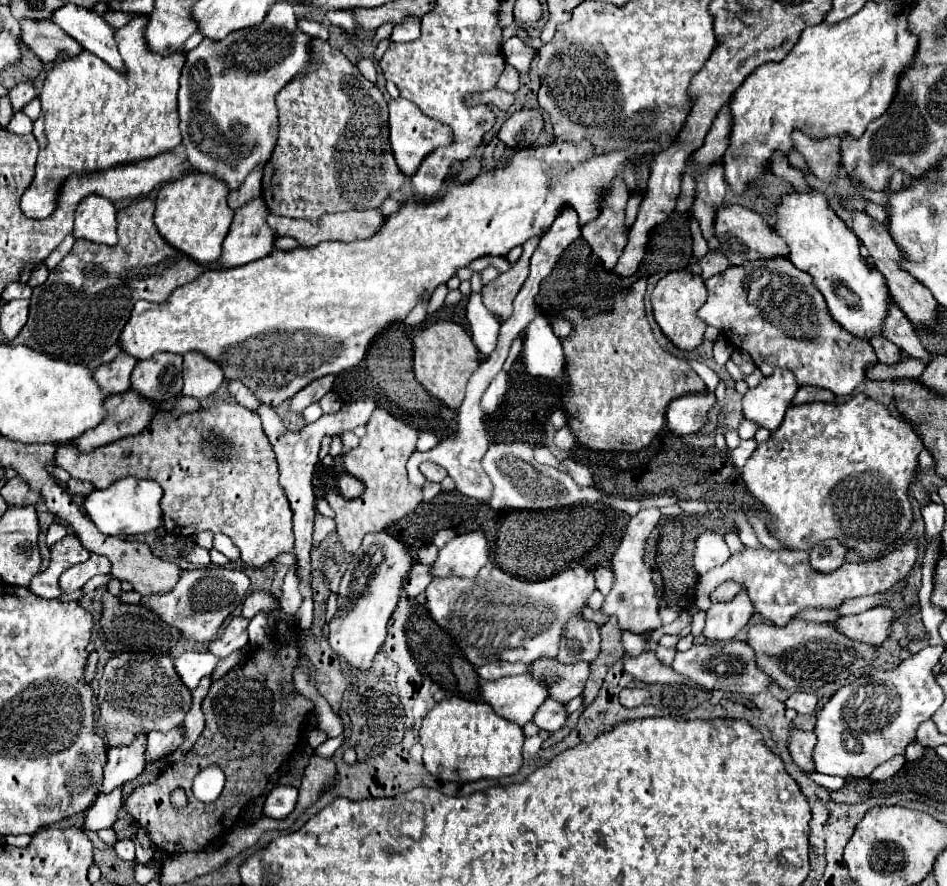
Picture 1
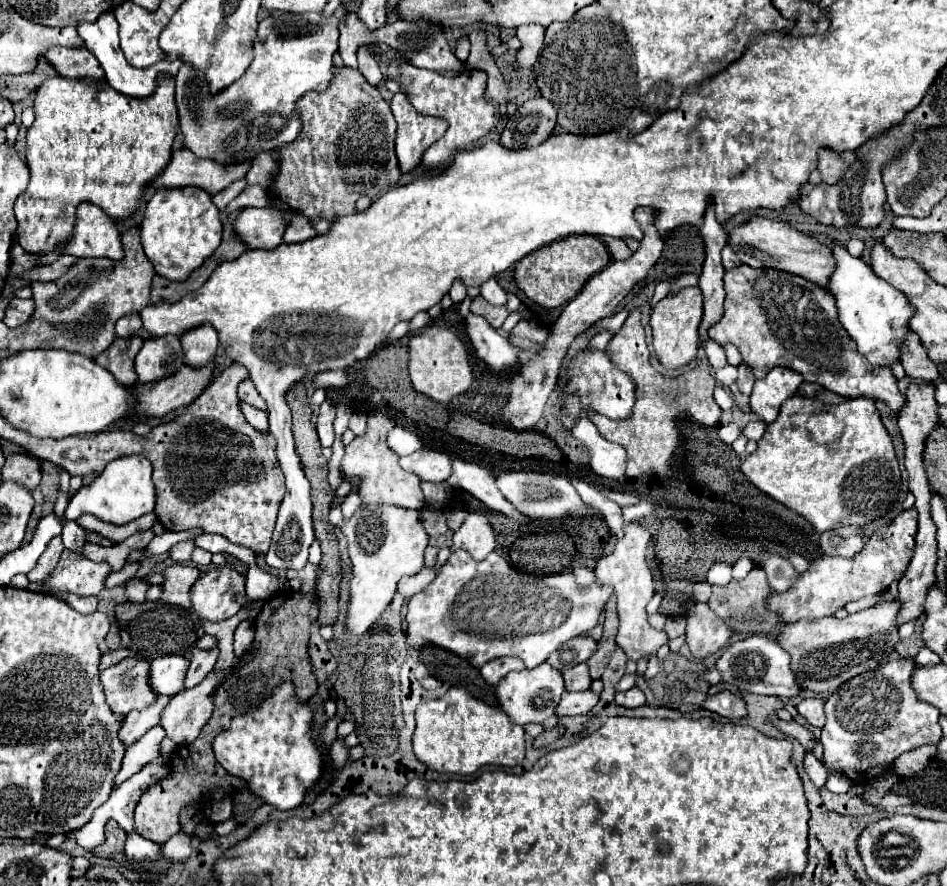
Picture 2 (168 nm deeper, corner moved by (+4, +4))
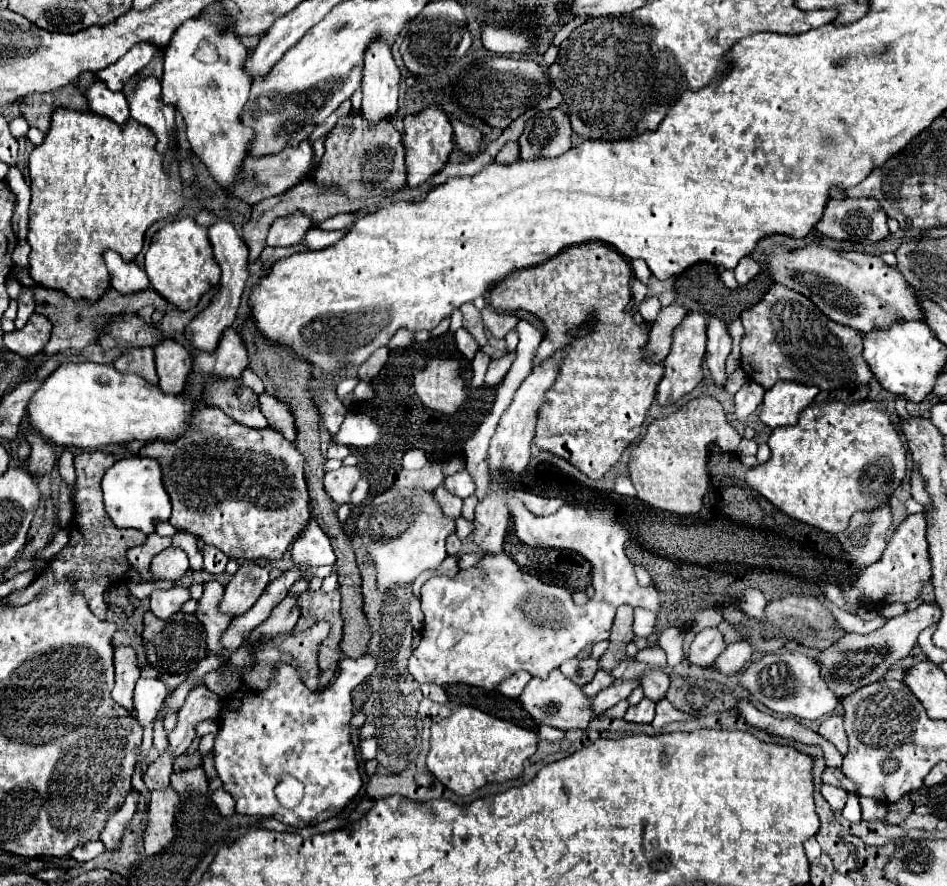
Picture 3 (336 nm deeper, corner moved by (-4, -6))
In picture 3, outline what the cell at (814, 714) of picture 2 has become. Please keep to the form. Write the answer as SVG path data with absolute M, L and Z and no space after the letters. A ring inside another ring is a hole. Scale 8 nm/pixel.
M827 717L827 719L819 725L817 733L819 733L821 737L825 737L827 741L831 741L841 755L847 753L849 741L847 741L845 729L843 729L843 717Z

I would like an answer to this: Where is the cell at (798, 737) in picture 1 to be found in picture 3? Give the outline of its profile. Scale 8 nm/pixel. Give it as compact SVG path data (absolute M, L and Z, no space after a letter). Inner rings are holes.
M823 785L821 793L823 793L823 797L827 799L827 803L831 805L833 811L843 811L843 807L847 803L847 791L831 787L831 785Z

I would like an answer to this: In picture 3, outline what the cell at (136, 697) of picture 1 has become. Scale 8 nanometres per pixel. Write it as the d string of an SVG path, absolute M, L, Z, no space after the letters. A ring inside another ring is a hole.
M117 645L115 647L115 689L113 699L133 711L133 689L135 681L139 679L141 671L137 665L137 651L131 645Z

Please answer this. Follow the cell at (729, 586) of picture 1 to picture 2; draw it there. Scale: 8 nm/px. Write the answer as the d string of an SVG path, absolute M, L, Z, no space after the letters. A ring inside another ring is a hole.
M755 567L745 579L731 581L727 585L713 585L713 593L709 597L709 607L733 629L739 633L773 633L779 623L783 623L775 613L769 613L765 607L765 599L769 595L771 587L765 579L765 571L761 567Z

